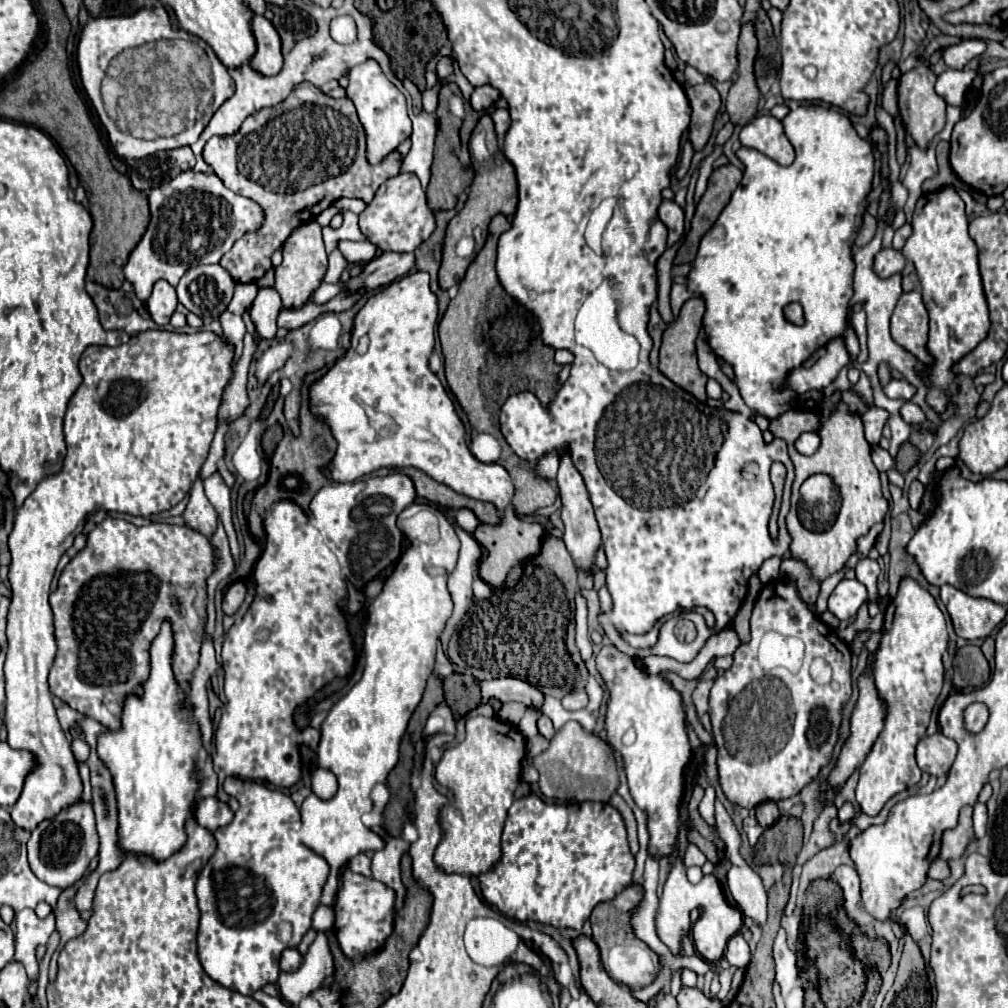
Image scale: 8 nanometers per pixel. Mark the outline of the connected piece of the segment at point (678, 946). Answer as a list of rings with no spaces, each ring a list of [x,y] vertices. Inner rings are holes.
[[[674,858],[670,862],[670,872],[668,872],[668,878],[666,878],[660,902],[658,902],[660,906],[658,906],[658,912],[656,912],[656,934],[668,946],[668,950],[672,954],[678,954],[682,950],[682,940],[685,936],[692,937],[693,944],[698,951],[698,946],[696,946],[696,922],[691,922],[690,910],[702,906],[702,902],[706,902],[706,898],[710,898],[710,902],[716,900],[716,892],[722,892],[716,876],[706,876],[698,884],[690,884],[688,878],[686,878],[686,866],[684,866],[682,858]]]

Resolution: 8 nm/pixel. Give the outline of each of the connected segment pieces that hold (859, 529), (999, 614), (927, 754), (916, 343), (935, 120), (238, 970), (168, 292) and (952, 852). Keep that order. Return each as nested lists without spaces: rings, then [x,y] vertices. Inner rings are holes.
[[[840,402],[838,410],[828,420],[818,418],[818,412],[788,410],[778,420],[772,420],[768,430],[772,432],[774,438],[782,438],[788,442],[788,452],[796,466],[796,478],[794,478],[794,486],[792,486],[792,508],[786,516],[786,526],[792,536],[790,554],[792,554],[792,558],[806,562],[806,566],[810,566],[812,578],[822,582],[824,578],[828,578],[834,572],[844,568],[848,558],[856,552],[856,540],[860,536],[866,536],[868,530],[874,526],[874,522],[882,522],[882,518],[888,510],[888,502],[884,500],[882,490],[880,490],[878,470],[874,468],[874,464],[870,460],[870,444],[864,438],[862,420],[860,420],[860,416],[850,414],[846,404]],[[810,430],[820,432],[822,444],[816,454],[802,456],[794,448],[794,442],[802,432],[810,432]],[[814,474],[828,474],[832,478],[832,482],[840,494],[840,510],[836,516],[832,516],[828,520],[816,522],[816,524],[824,524],[824,526],[808,528],[798,518],[798,500],[800,500],[798,490],[800,490],[802,482]]]
[[[950,584],[940,588],[940,598],[948,608],[956,634],[966,640],[988,638],[1006,616],[1006,608],[1002,604],[990,602],[988,598],[968,596]]]
[[[942,732],[922,738],[916,748],[916,760],[920,770],[932,776],[946,774],[954,758],[956,758],[956,742],[952,738],[946,738]]]
[[[914,290],[900,296],[892,314],[892,338],[910,354],[914,354],[920,362],[932,362],[926,350],[928,312],[922,304],[920,292]]]
[[[924,64],[906,72],[898,82],[898,106],[902,124],[918,148],[928,148],[932,138],[940,134],[946,124],[946,102],[934,92],[934,84],[936,84],[936,74]]]
[[[234,776],[224,780],[224,792],[228,796],[234,796],[240,808],[228,826],[222,826],[214,832],[216,852],[200,870],[196,880],[196,896],[200,908],[198,954],[202,968],[212,980],[230,990],[250,996],[266,984],[276,984],[280,974],[280,954],[286,948],[296,948],[302,936],[310,930],[312,914],[318,908],[320,892],[328,878],[328,864],[322,856],[314,854],[298,840],[300,812],[290,796]],[[282,922],[288,922],[292,926],[290,940],[280,940],[278,936]]]
[[[158,280],[158,282],[154,284],[152,296],[146,300],[146,306],[148,306],[148,312],[150,312],[152,320],[154,320],[158,326],[166,326],[166,324],[170,322],[172,312],[174,312],[176,306],[178,306],[174,286],[170,286],[166,280]]]
[[[964,806],[960,810],[960,820],[958,826],[952,830],[946,830],[942,834],[942,850],[940,858],[942,860],[952,860],[960,858],[966,846],[974,840],[974,830],[972,830],[972,806]]]

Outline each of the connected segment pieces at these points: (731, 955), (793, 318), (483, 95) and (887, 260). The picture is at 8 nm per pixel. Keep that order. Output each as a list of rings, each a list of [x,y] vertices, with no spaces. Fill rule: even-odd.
[[[734,934],[728,942],[728,948],[724,952],[724,958],[736,966],[736,968],[746,968],[750,962],[750,946],[748,942],[742,938],[742,934]]]
[[[790,304],[784,308],[784,316],[788,318],[788,322],[792,324],[804,324],[804,314],[802,314],[802,306],[800,304]]]
[[[480,86],[474,90],[472,98],[470,98],[470,104],[476,112],[482,112],[482,110],[488,110],[496,100],[500,98],[500,92],[492,86]]]
[[[882,248],[874,258],[874,272],[880,278],[890,278],[890,276],[902,272],[904,264],[906,264],[906,258],[902,256],[902,252],[898,252],[894,248]]]

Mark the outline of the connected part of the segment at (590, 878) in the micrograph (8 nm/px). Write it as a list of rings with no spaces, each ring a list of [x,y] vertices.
[[[530,794],[526,798],[514,800],[510,806],[502,832],[502,856],[498,864],[492,870],[480,874],[478,880],[484,900],[510,920],[580,930],[598,902],[612,900],[630,884],[632,870],[634,856],[628,848],[626,826],[614,806],[606,802],[554,804]]]

